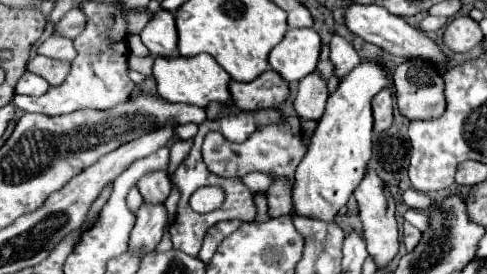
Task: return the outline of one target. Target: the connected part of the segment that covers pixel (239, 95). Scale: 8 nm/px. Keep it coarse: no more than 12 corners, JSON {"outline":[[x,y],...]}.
{"outline":[[273,69],[249,83],[229,83],[241,111],[277,109],[289,83]]}

